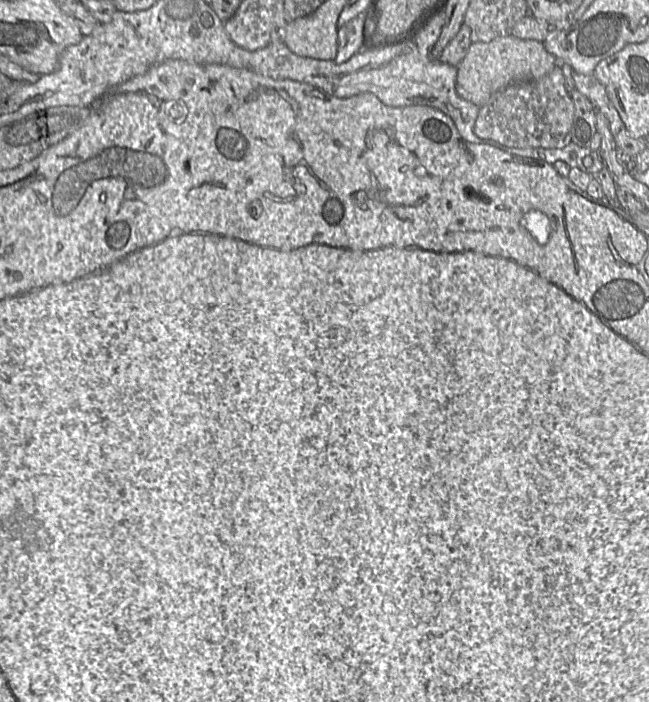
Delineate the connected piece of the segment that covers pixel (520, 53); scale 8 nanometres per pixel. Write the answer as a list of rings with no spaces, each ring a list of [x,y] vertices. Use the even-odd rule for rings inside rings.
[[[509,35],[488,43],[472,43],[457,66],[456,92],[461,98],[482,107],[497,91],[509,84],[533,81],[547,75],[558,61],[542,42],[536,40],[523,40]]]

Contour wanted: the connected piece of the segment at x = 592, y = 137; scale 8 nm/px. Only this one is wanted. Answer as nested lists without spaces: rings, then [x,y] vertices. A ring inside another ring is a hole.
[[[564,62],[561,66],[567,91],[574,104],[573,124],[570,130],[571,141],[575,144],[597,151],[601,145],[601,136],[597,131],[597,112],[590,100],[574,90],[572,67]]]

